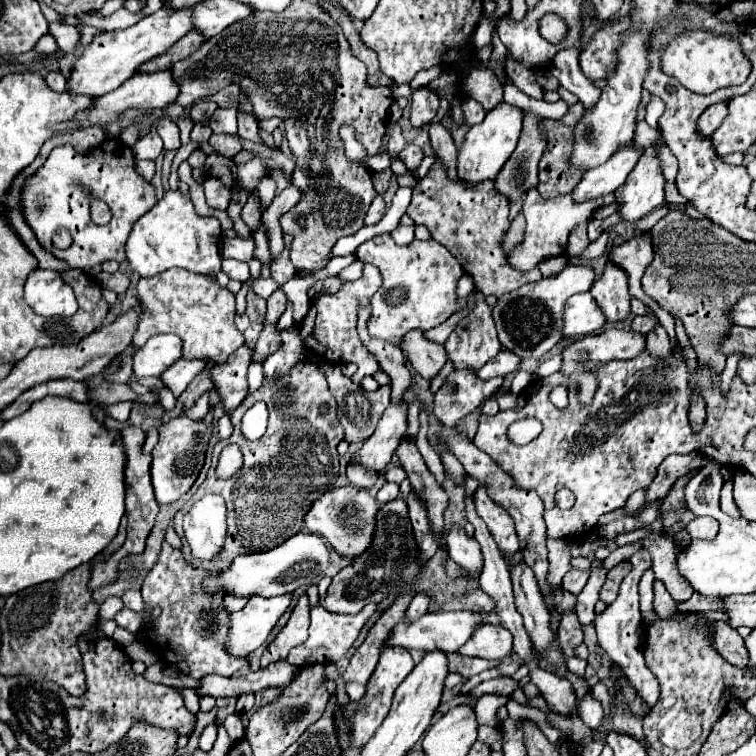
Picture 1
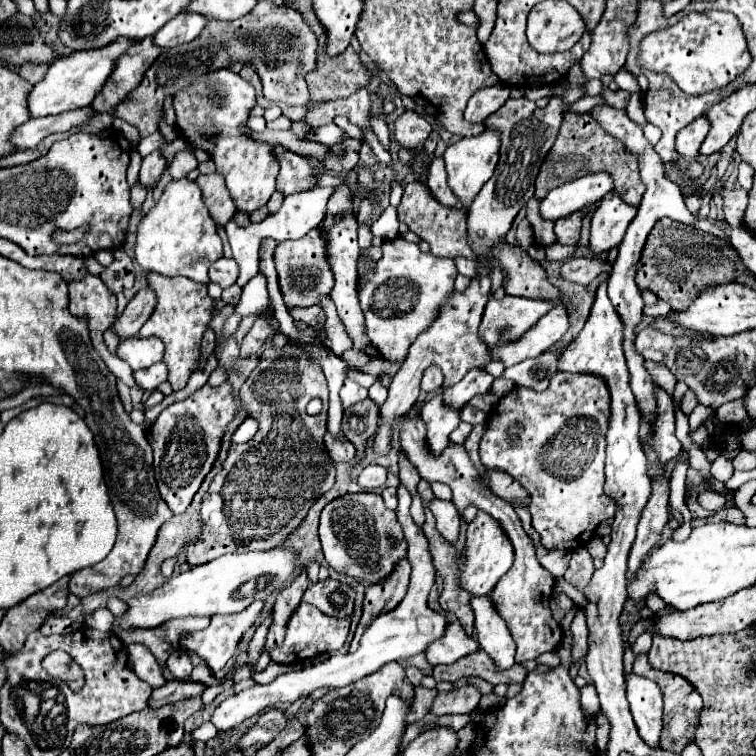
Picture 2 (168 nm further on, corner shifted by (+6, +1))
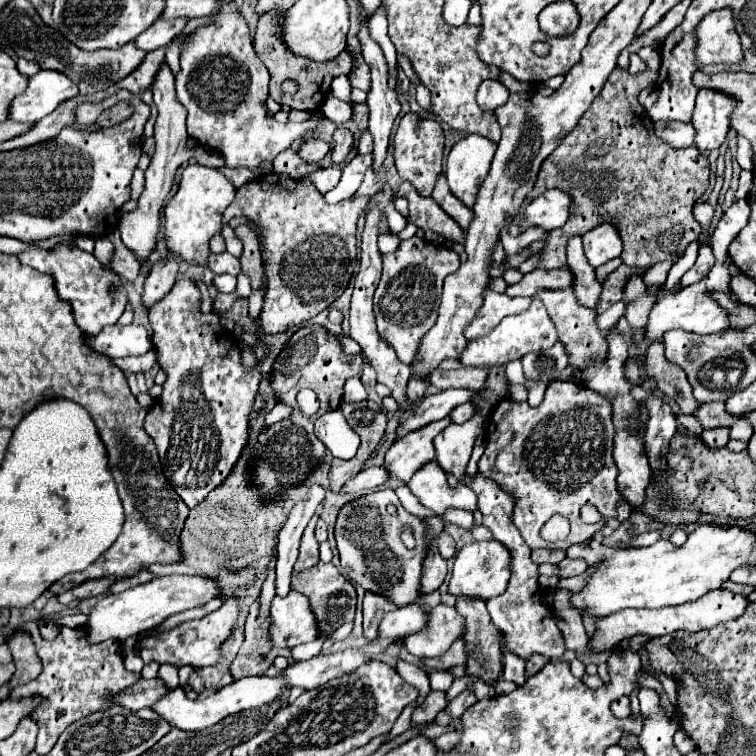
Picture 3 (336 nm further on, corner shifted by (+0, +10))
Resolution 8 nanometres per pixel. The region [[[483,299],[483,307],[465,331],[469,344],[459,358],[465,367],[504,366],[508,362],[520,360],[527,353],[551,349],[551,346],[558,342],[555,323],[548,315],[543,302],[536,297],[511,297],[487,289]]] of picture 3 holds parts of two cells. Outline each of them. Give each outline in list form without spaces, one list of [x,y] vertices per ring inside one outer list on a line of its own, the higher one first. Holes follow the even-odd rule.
[[[487,289],[483,295],[483,307],[473,322],[467,326],[465,335],[469,341],[487,336],[506,316],[519,315],[531,307],[534,297],[511,297]]]
[[[534,297],[531,307],[519,315],[506,316],[502,322],[487,336],[469,341],[459,358],[465,367],[495,367],[504,366],[508,362],[520,360],[527,353],[535,353],[558,342],[558,332],[555,323],[544,308],[543,302]]]

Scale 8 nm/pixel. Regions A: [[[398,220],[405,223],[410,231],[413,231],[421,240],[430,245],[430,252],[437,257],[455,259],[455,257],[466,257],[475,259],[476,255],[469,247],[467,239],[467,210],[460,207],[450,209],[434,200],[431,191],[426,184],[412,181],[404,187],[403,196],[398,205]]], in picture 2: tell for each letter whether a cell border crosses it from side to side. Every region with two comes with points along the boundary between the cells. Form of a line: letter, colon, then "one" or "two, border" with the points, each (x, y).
A: one

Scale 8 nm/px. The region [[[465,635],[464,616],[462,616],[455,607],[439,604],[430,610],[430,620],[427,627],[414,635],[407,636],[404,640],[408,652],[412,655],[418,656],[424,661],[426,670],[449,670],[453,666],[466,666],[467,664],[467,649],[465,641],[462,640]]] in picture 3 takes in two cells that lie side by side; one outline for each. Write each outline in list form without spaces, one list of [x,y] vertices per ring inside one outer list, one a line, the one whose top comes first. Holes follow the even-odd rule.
[[[439,604],[430,610],[427,627],[404,640],[408,652],[422,660],[440,658],[465,635],[464,616],[455,607]]]
[[[459,639],[453,643],[450,651],[440,658],[426,658],[423,660],[426,670],[449,670],[453,666],[466,666],[467,649],[465,641]]]

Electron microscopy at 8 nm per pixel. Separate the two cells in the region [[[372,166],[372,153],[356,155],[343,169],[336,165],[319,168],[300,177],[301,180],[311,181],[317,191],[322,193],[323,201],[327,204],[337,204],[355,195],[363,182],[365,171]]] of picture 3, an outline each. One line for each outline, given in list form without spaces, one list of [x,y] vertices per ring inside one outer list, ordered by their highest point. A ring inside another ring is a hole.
[[[372,153],[369,155],[356,155],[351,162],[342,169],[340,182],[335,185],[335,188],[322,193],[323,201],[327,204],[337,204],[342,200],[348,200],[355,195],[359,186],[363,182],[365,171],[372,166]]]
[[[334,165],[328,168],[319,168],[316,172],[303,175],[300,179],[311,181],[319,193],[325,193],[335,188],[335,185],[340,182],[340,176],[342,176],[342,169],[338,169]]]

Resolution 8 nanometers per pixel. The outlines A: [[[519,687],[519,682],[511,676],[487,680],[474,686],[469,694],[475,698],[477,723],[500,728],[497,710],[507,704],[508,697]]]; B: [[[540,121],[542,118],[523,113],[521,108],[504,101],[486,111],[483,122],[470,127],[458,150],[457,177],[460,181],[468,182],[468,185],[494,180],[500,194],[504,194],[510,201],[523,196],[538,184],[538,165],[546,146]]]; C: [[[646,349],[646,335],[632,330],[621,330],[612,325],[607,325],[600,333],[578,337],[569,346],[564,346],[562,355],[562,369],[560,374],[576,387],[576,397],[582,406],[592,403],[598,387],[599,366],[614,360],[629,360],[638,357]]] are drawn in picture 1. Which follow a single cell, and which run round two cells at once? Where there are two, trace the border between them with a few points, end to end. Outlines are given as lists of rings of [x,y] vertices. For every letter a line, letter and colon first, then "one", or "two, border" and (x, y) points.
A: two, border (507, 697), (501, 693), (486, 692), (475, 698)
B: two, border (524, 113), (516, 146), (494, 179)
C: one

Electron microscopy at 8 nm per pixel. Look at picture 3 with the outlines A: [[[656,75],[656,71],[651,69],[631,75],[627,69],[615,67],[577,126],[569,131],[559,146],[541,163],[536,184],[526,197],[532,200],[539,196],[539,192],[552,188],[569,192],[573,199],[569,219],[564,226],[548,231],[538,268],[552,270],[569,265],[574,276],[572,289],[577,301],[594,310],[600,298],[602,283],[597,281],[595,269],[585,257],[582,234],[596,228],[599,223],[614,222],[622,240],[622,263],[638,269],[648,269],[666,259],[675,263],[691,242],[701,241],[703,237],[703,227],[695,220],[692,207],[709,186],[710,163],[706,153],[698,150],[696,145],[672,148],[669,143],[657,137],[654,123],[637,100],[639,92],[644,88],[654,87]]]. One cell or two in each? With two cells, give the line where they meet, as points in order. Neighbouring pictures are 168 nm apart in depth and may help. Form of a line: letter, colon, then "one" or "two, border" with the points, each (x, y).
A: two, border (581, 237), (574, 235), (566, 242), (564, 249), (565, 263)

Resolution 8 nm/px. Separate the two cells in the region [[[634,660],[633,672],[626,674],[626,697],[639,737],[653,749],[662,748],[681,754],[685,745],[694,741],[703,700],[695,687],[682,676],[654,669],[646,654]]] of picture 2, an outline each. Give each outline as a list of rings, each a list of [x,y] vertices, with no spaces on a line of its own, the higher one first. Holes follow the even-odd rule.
[[[646,654],[639,655],[634,660],[633,673],[636,673],[640,677],[649,678],[649,680],[652,680],[660,687],[662,692],[664,726],[661,732],[661,748],[665,751],[681,754],[685,745],[689,741],[694,741],[695,729],[697,729],[697,724],[699,724],[700,711],[703,708],[703,700],[698,696],[695,687],[682,676],[654,669],[648,662]]]
[[[631,672],[626,674],[626,697],[639,737],[647,746],[661,748],[664,701],[660,687],[649,678]]]

